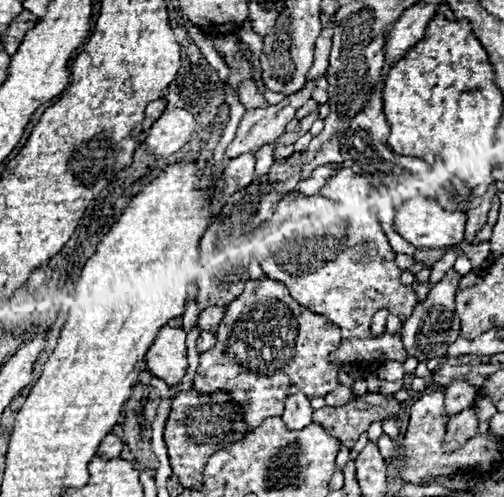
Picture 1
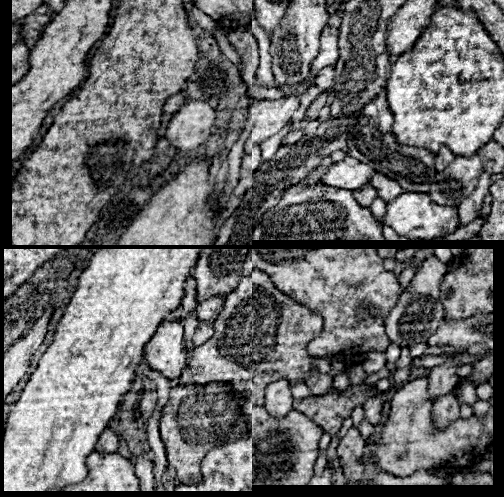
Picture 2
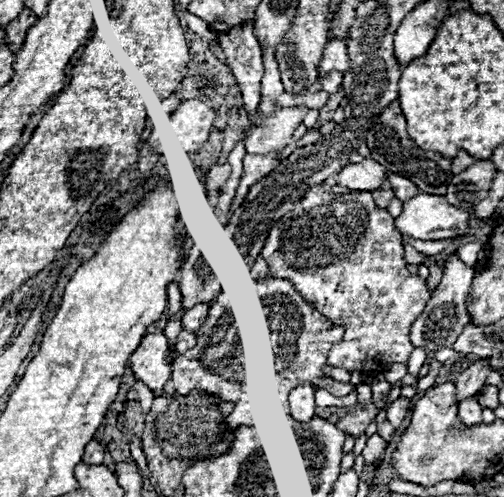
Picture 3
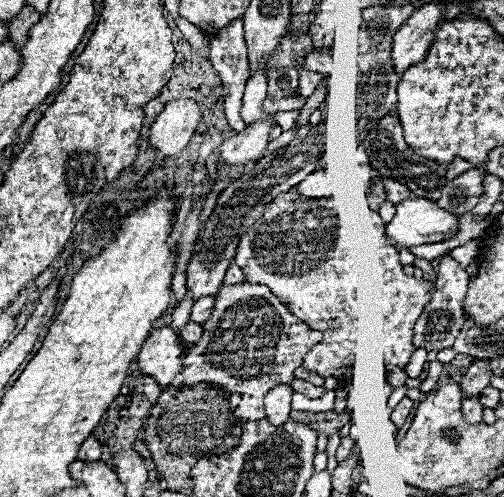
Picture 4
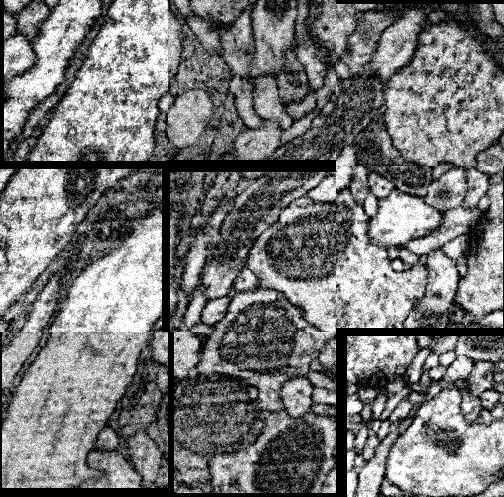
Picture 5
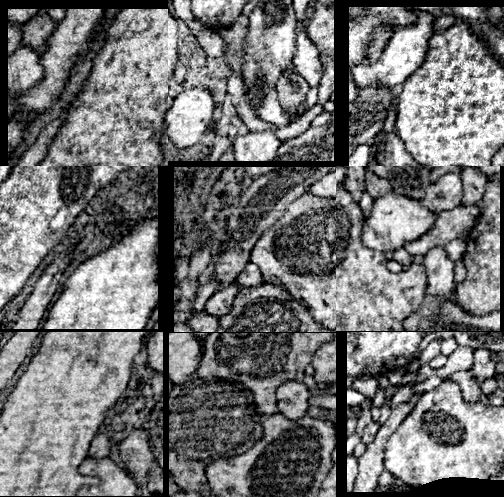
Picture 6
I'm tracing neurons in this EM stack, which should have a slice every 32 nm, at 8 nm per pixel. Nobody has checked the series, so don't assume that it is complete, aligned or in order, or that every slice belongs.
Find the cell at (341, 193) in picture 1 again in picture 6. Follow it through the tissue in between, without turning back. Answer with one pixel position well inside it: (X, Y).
(335, 184)

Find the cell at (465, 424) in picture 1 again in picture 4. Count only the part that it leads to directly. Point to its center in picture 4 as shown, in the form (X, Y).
(473, 406)

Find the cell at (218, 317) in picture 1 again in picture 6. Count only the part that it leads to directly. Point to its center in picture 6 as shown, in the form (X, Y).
(221, 304)

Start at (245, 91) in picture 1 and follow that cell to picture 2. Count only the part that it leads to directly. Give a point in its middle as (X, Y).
(270, 94)

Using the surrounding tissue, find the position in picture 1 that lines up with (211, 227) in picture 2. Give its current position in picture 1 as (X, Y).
(193, 233)

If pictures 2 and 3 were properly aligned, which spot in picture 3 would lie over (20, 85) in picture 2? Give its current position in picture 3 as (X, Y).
(2, 91)

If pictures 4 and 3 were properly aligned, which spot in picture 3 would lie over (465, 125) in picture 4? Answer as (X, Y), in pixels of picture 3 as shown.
(469, 120)

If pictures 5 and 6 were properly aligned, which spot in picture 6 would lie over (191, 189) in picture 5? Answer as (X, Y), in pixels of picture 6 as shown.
(196, 184)

